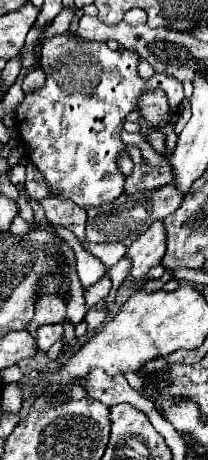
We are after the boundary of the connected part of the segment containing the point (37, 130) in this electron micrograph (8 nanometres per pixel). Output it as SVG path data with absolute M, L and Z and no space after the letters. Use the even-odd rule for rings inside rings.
M68 34L44 40L40 68L46 72L46 84L44 88L24 96L16 110L16 128L26 146L28 160L42 172L50 188L50 196L68 198L84 210L116 200L124 192L124 174L118 168L118 154L126 150L126 144L120 134L126 116L136 110L138 98L146 92L162 90L168 98L172 114L178 112L178 104L184 100L182 84L168 74L154 74L150 80L140 80L136 72L138 60L138 54L130 50L110 50L104 42L84 42Z

